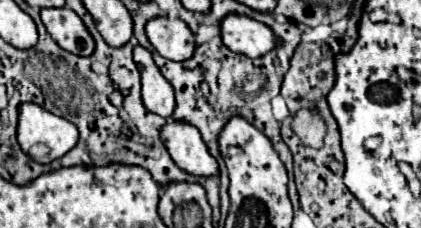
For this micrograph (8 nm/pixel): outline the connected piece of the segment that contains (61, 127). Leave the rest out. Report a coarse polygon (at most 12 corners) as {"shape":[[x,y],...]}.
{"shape":[[36,103],[18,105],[24,153],[42,143],[46,161],[68,153],[78,129]]}

